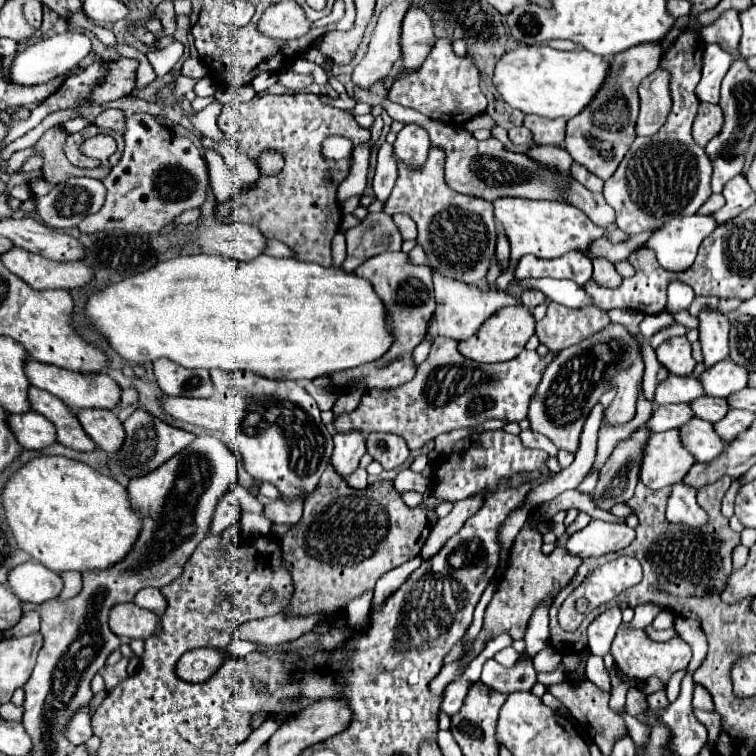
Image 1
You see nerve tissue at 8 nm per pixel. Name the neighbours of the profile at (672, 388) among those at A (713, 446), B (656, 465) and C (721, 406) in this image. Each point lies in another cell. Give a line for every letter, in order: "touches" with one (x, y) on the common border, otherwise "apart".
A: apart
B: apart
C: touches (698, 398)

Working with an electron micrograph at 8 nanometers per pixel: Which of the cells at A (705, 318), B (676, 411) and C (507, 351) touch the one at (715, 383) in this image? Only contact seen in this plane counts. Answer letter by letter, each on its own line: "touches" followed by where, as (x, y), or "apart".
A: touches (718, 362)
B: apart
C: apart

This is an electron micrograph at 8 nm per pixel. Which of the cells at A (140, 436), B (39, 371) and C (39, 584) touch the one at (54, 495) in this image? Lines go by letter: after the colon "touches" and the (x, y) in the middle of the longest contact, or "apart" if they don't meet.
A: touches (109, 474)
B: apart
C: touches (46, 566)

